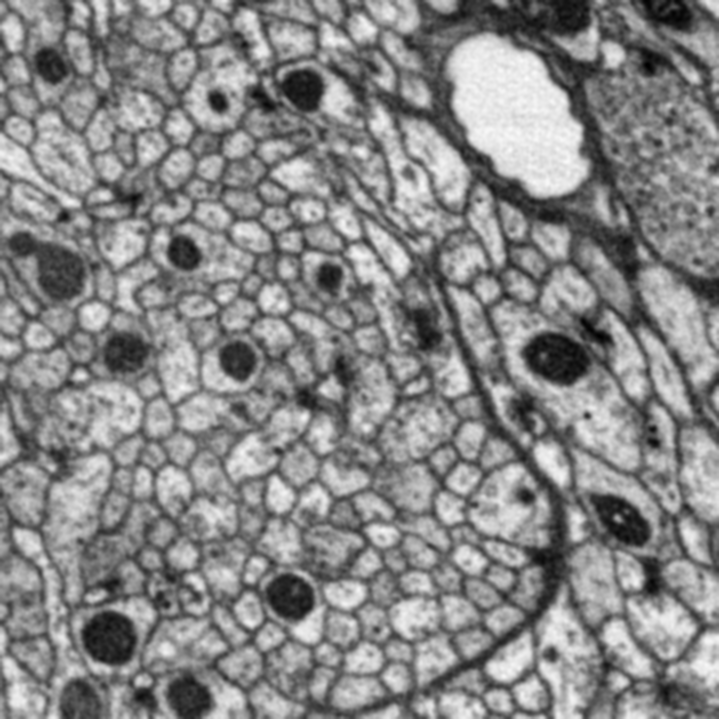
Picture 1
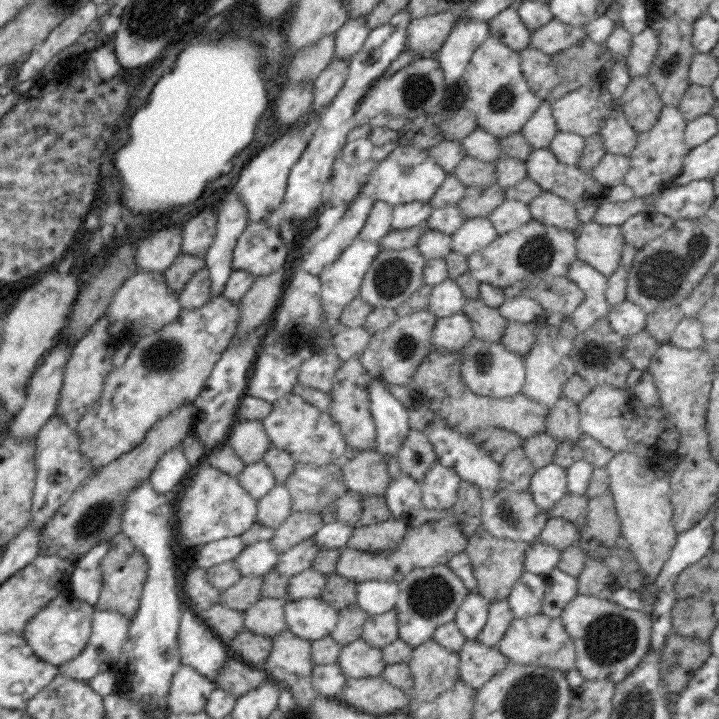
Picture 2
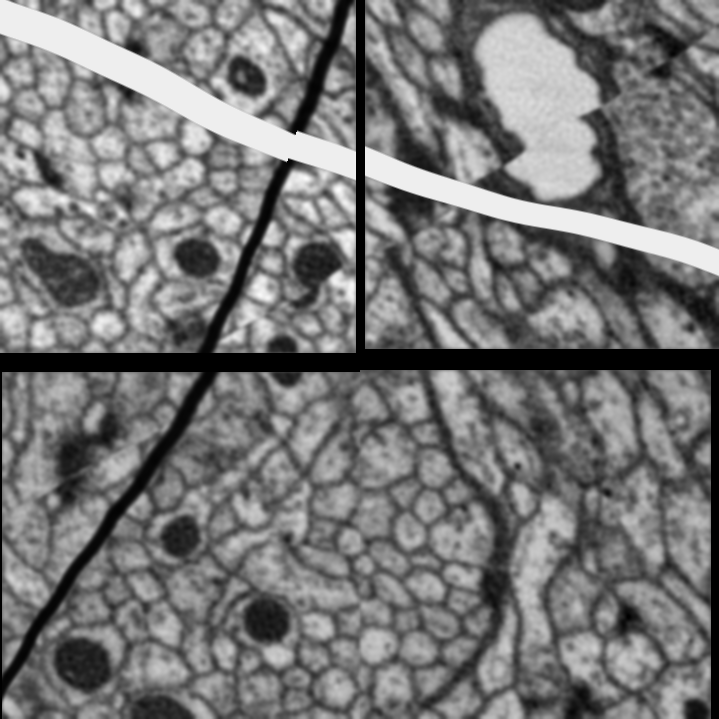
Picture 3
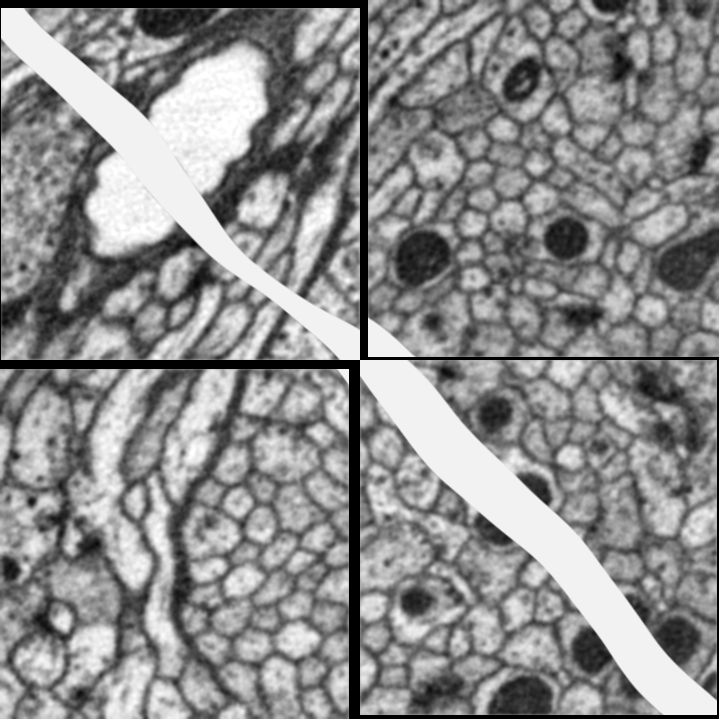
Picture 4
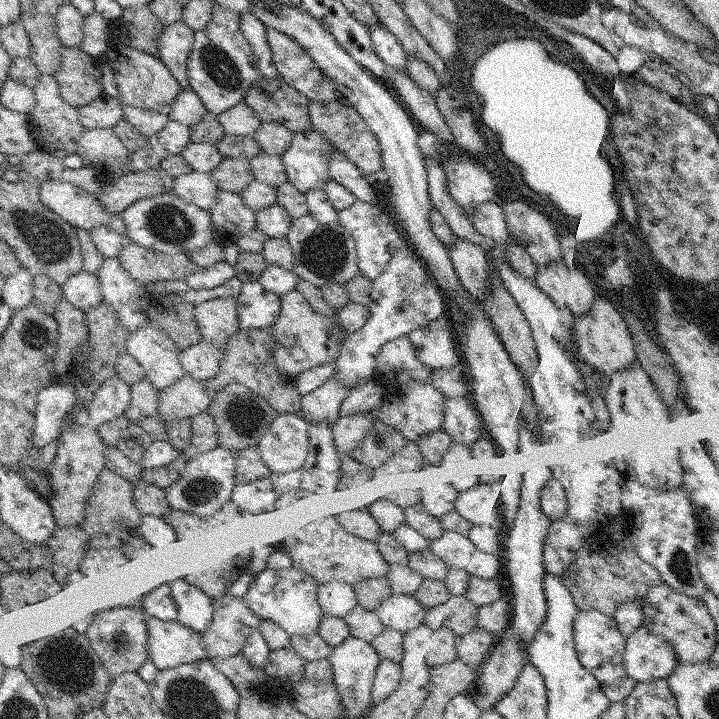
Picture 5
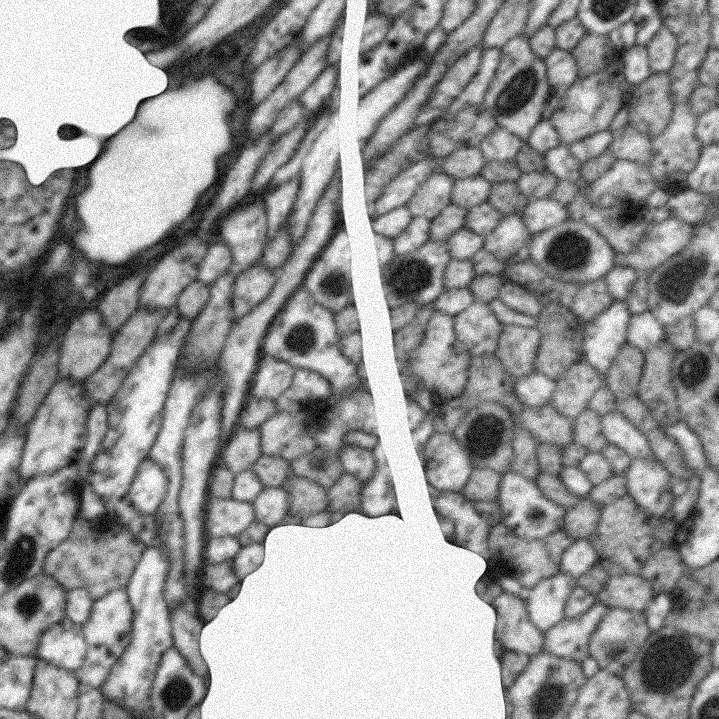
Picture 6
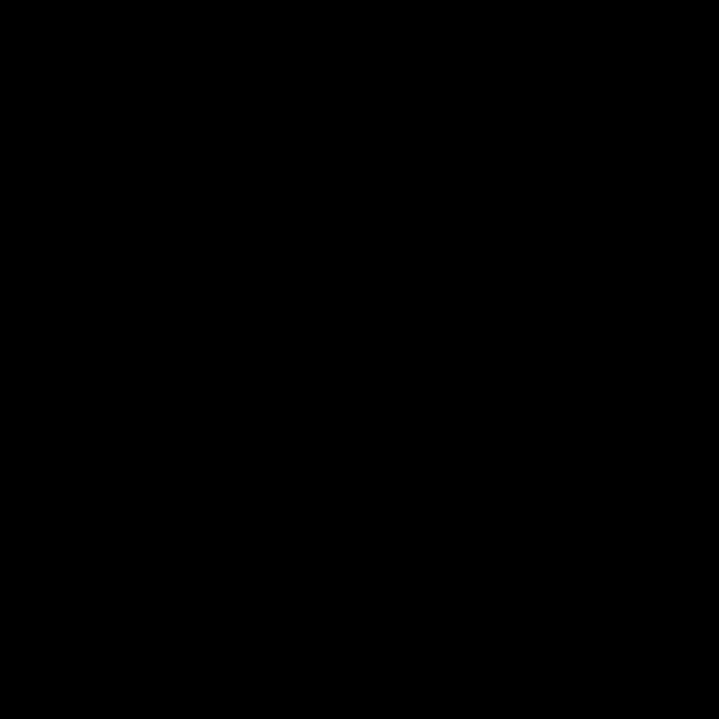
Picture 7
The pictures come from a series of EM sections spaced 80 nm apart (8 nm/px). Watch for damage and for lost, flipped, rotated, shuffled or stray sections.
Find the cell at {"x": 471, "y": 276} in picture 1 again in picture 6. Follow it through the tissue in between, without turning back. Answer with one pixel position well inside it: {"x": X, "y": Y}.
{"x": 219, "y": 260}

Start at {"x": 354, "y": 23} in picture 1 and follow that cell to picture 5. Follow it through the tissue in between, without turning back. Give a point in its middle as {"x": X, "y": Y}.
{"x": 385, "y": 45}

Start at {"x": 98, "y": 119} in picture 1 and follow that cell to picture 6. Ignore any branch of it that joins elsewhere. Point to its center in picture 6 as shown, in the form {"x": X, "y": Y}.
{"x": 626, "y": 144}

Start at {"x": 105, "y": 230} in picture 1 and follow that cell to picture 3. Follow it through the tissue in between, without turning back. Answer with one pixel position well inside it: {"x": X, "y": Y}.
{"x": 133, "y": 252}

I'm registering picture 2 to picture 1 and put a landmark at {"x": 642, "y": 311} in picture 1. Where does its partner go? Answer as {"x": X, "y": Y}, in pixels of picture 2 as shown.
{"x": 76, "y": 311}

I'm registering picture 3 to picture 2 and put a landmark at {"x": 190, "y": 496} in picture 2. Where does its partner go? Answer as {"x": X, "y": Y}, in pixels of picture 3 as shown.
{"x": 499, "y": 522}

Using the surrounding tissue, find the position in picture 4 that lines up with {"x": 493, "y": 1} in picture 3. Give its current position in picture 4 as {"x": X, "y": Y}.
{"x": 260, "y": 24}

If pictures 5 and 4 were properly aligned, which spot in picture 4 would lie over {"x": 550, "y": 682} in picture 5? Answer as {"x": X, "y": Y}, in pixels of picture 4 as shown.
{"x": 141, "y": 687}

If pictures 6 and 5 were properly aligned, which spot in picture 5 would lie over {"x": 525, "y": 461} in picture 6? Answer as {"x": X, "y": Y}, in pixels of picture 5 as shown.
{"x": 204, "y": 437}

